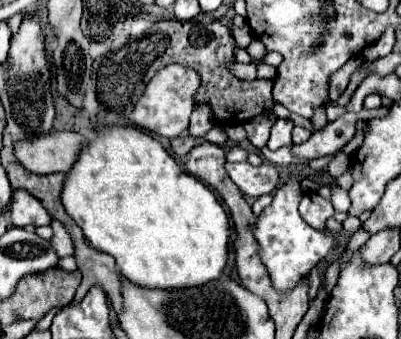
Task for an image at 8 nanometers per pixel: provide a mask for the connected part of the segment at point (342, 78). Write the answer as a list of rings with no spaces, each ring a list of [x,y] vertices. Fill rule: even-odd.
[[[358,56],[358,58],[350,58],[338,72],[334,72],[332,74],[332,78],[330,78],[330,100],[338,100],[340,98],[340,94],[346,90],[346,86],[348,86],[348,80],[350,80],[350,76],[352,76],[352,72],[358,68],[362,64],[362,58]]]

